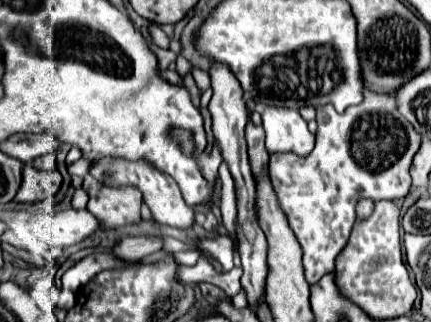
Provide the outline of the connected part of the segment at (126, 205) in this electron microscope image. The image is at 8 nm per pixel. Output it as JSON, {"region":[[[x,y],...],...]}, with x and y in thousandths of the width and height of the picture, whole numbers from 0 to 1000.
{"region":[[[197,543],[193,581],[206,599],[202,649],[239,686],[239,711],[267,711],[327,686],[327,593],[309,575],[253,581],[211,543]]]}

